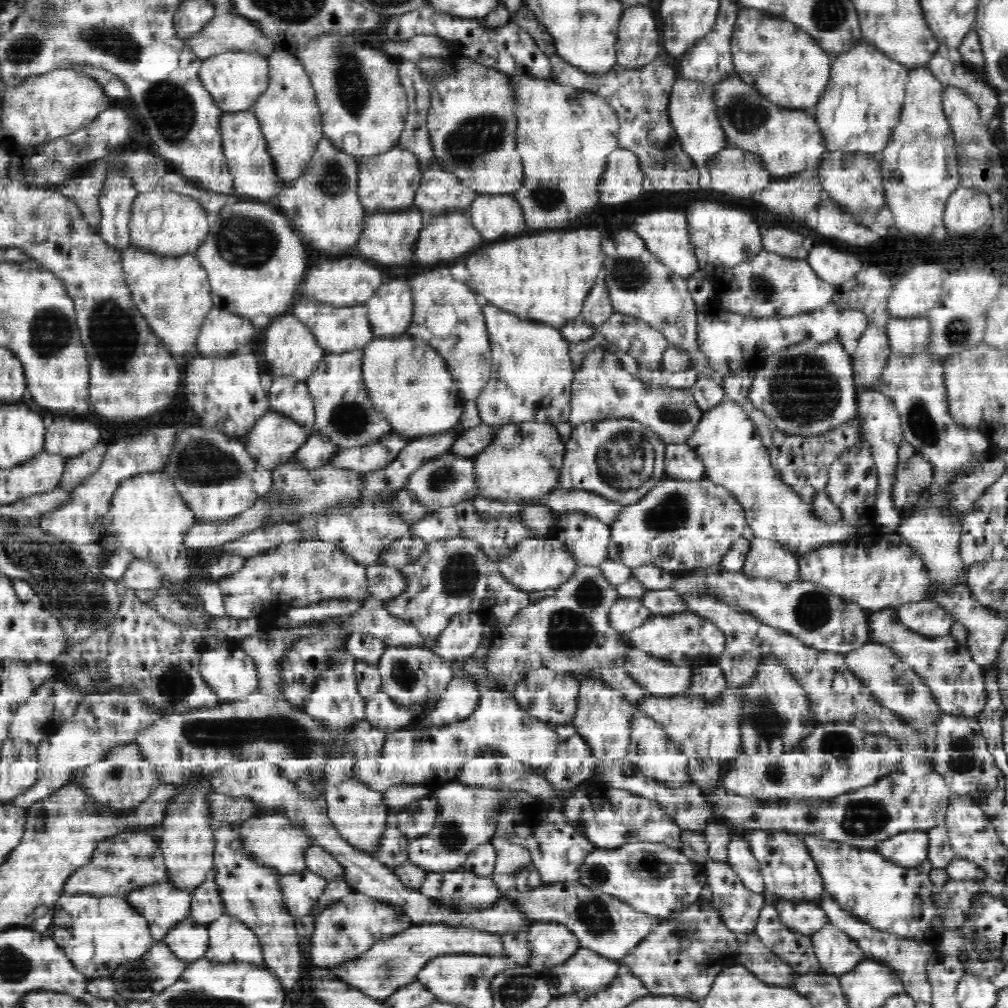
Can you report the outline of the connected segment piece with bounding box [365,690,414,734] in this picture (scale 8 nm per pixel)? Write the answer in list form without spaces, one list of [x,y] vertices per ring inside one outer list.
[[[385,692],[374,694],[370,700],[367,700],[368,722],[376,728],[384,728],[384,732],[396,732],[408,726],[412,718],[412,710],[408,710],[399,704],[396,704]]]

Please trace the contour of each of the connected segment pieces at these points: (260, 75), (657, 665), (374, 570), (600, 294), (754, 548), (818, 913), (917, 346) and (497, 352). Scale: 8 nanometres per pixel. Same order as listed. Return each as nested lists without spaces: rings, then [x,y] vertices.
[[[226,51],[206,59],[201,59],[199,79],[208,90],[215,103],[224,112],[242,112],[252,110],[256,100],[264,94],[269,86],[268,57],[253,52]]]
[[[630,644],[632,650],[624,664],[624,672],[634,679],[650,697],[672,697],[685,694],[691,686],[694,669],[646,654]]]
[[[380,564],[366,567],[368,576],[368,591],[376,600],[391,600],[399,595],[407,585],[408,579],[396,567],[380,566]]]
[[[598,280],[596,286],[590,290],[586,302],[584,302],[581,316],[584,317],[584,321],[591,322],[592,326],[595,326],[596,332],[598,332],[601,325],[608,321],[614,312],[615,308],[612,306],[608,286],[604,286],[604,282]]]
[[[768,538],[751,540],[742,573],[748,578],[776,578],[787,583],[800,579],[798,555]]]
[[[780,899],[775,906],[780,922],[796,933],[812,935],[829,923],[827,914],[813,901]]]
[[[926,317],[890,318],[885,326],[891,353],[920,353],[930,346],[932,326]]]
[[[484,306],[484,318],[488,337],[491,340],[491,375],[488,382],[475,399],[482,425],[494,428],[510,424],[533,421],[556,426],[569,422],[571,412],[572,381],[575,364],[570,354],[570,342],[564,338],[559,328],[548,324],[524,322],[514,314],[502,312],[496,306]]]

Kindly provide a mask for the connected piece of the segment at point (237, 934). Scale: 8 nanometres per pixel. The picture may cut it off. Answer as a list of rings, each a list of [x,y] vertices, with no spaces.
[[[222,916],[214,922],[208,923],[207,927],[210,940],[205,954],[208,960],[218,960],[218,962],[250,962],[250,964],[260,964],[262,966],[264,948],[260,944],[259,937],[236,916]]]

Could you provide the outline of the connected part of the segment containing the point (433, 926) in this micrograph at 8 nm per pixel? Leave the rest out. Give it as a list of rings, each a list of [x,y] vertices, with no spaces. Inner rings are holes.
[[[422,923],[422,926],[408,928],[407,931],[395,934],[386,940],[378,941],[358,958],[328,968],[329,978],[342,980],[347,986],[358,988],[358,991],[372,996],[374,1000],[384,1000],[407,984],[416,982],[417,973],[424,966],[424,960],[432,956],[444,956],[444,952],[456,954],[504,954],[504,941],[498,933],[474,930],[474,928],[448,928],[442,923]],[[334,974],[334,976],[332,976]]]

